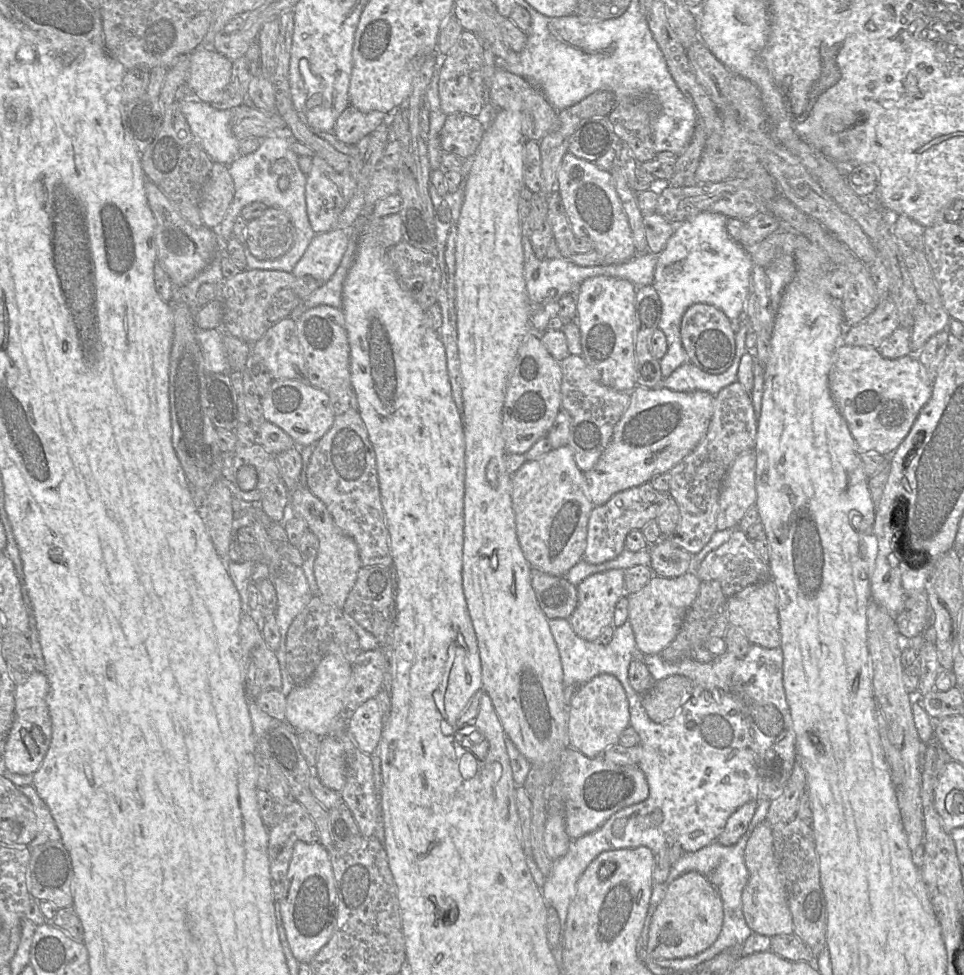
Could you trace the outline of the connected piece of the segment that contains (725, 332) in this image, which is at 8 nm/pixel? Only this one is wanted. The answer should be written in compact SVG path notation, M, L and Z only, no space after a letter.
M704 303L689 306L681 320L680 336L688 362L710 374L725 372L735 353L735 334L731 322L718 308Z

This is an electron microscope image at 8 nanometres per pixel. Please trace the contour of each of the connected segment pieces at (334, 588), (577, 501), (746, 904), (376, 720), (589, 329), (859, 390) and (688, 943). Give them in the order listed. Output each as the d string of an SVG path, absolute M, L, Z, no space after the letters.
M299 486L291 491L288 505L293 514L303 518L308 530L318 538L319 547L314 562L314 575L319 596L326 604L343 610L357 580L358 572L363 567L356 542L338 528L324 503L315 497L308 487Z
M569 445L551 449L537 460L526 461L511 477L512 507L518 541L531 568L555 576L565 574L584 557L587 525L594 505L588 495L588 484L579 469Z
M764 821L747 834L744 849L749 877L742 892L742 911L747 925L758 934L773 937L794 933L792 914L787 899L786 881L774 851L771 826Z
M371 698L352 715L347 732L361 751L372 755L379 745L384 725L379 703L376 698Z
M599 275L584 280L575 293L576 323L581 332L582 356L604 385L630 393L636 386L636 287L622 278Z
M840 343L835 351L828 374L828 386L838 411L848 425L858 454L877 452L884 456L894 453L906 438L932 393L932 384L916 355L909 354L896 359L887 359L878 349L849 346L844 343Z
M687 872L668 885L664 898L657 906L649 925L646 953L654 959L683 959L696 956L718 939L723 918L723 904L716 888L700 873Z

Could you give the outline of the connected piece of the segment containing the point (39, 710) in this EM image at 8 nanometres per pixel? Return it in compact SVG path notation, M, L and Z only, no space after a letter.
M36 671L15 689L14 720L5 750L4 765L8 772L19 775L33 775L40 767L51 743L52 727L47 705L49 685L43 672Z

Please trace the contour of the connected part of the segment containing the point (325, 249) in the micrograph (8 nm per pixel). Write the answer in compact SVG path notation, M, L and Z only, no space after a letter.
M332 230L316 234L292 274L312 277L319 283L327 282L339 268L347 250L351 232Z

